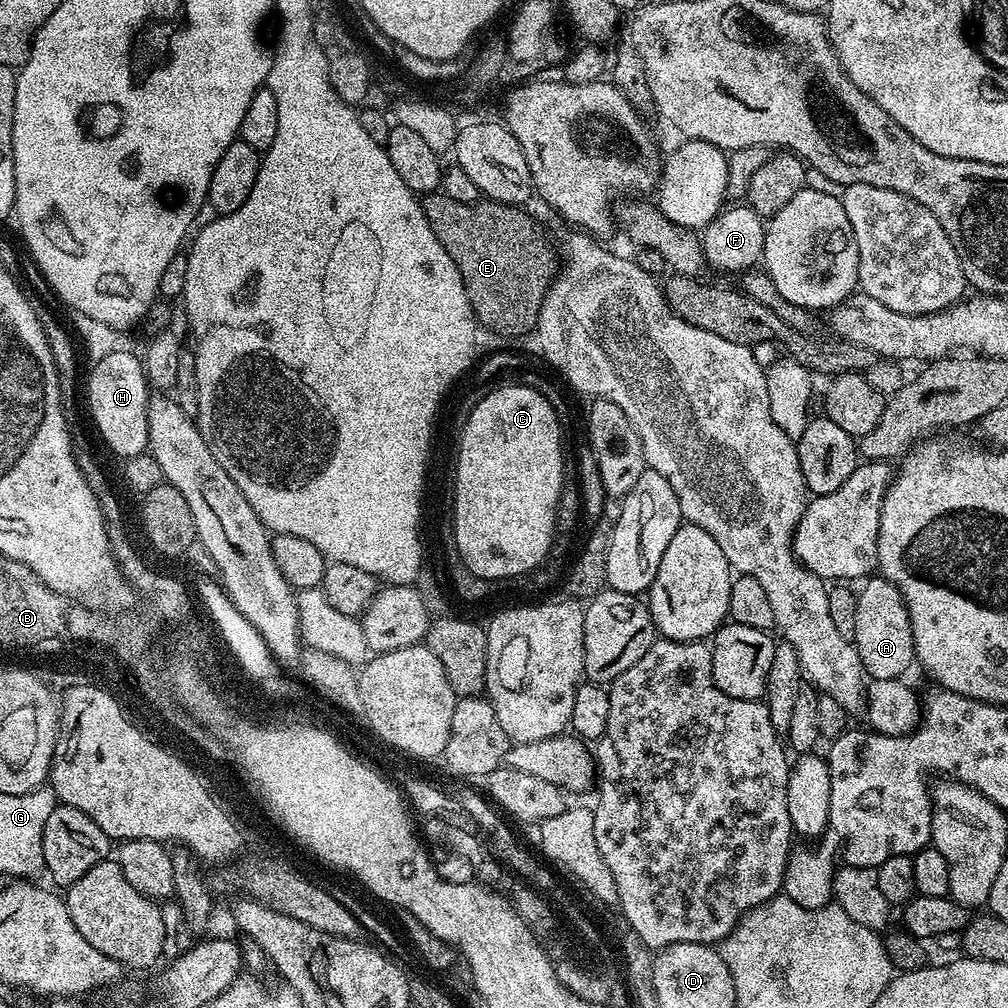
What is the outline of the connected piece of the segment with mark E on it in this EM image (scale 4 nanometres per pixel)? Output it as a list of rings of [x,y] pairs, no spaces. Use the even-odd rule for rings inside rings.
[[[442,190],[427,193],[422,203],[434,236],[462,274],[477,323],[510,336],[531,333],[536,327],[545,295],[558,271],[558,256],[545,232],[537,230],[533,220],[524,212],[525,209],[513,204],[498,203],[487,198],[481,198],[473,204],[457,202]]]

